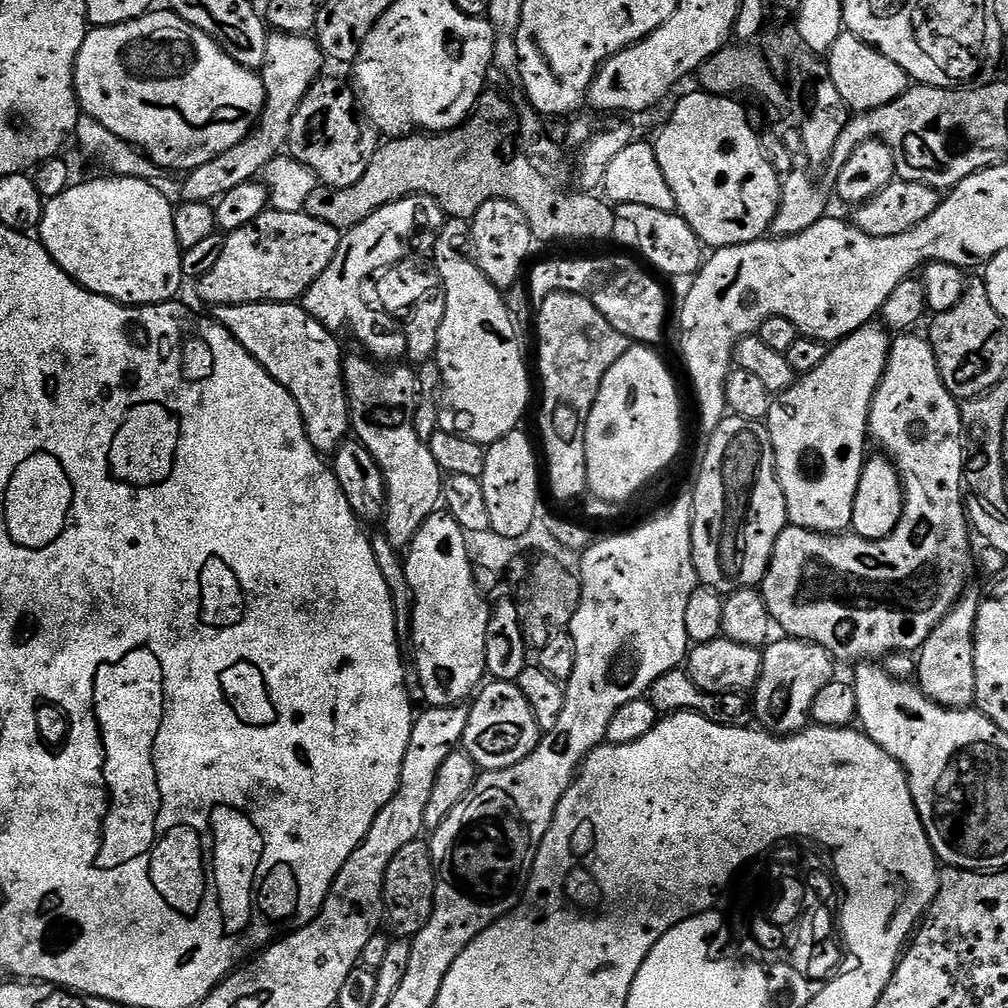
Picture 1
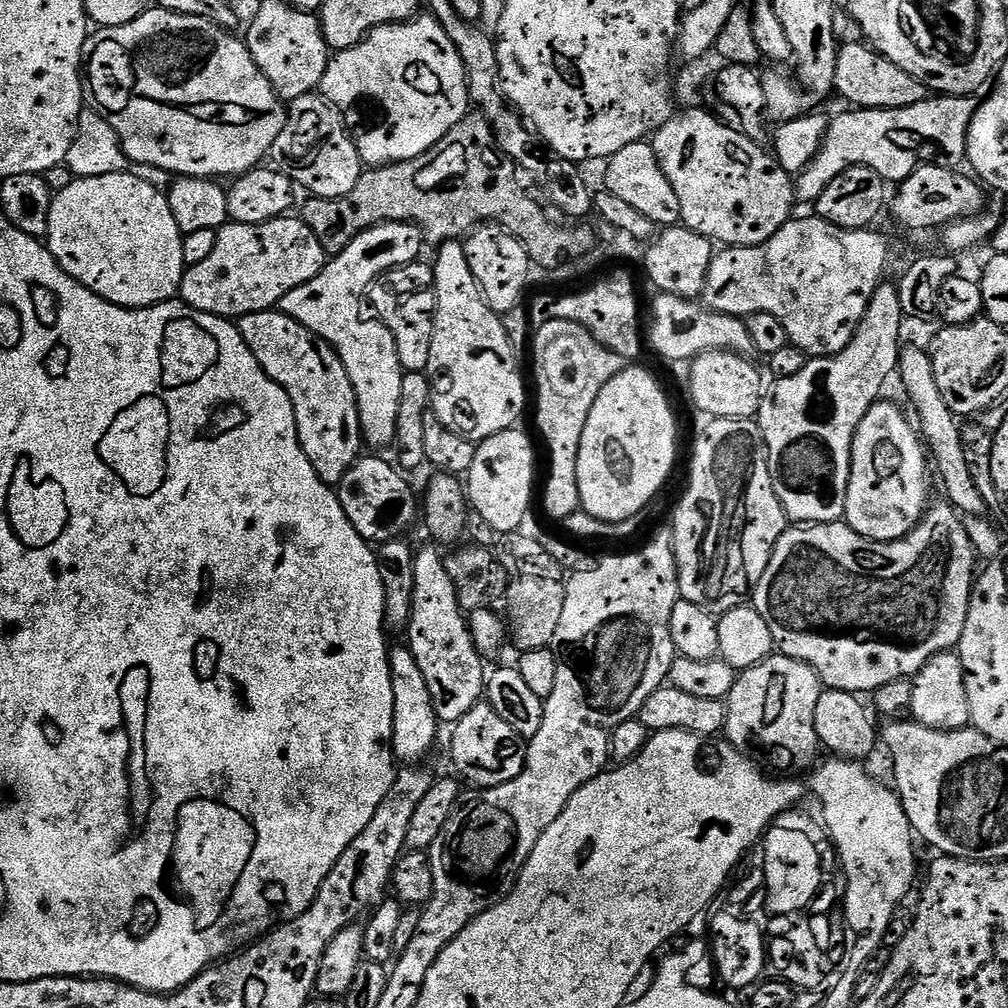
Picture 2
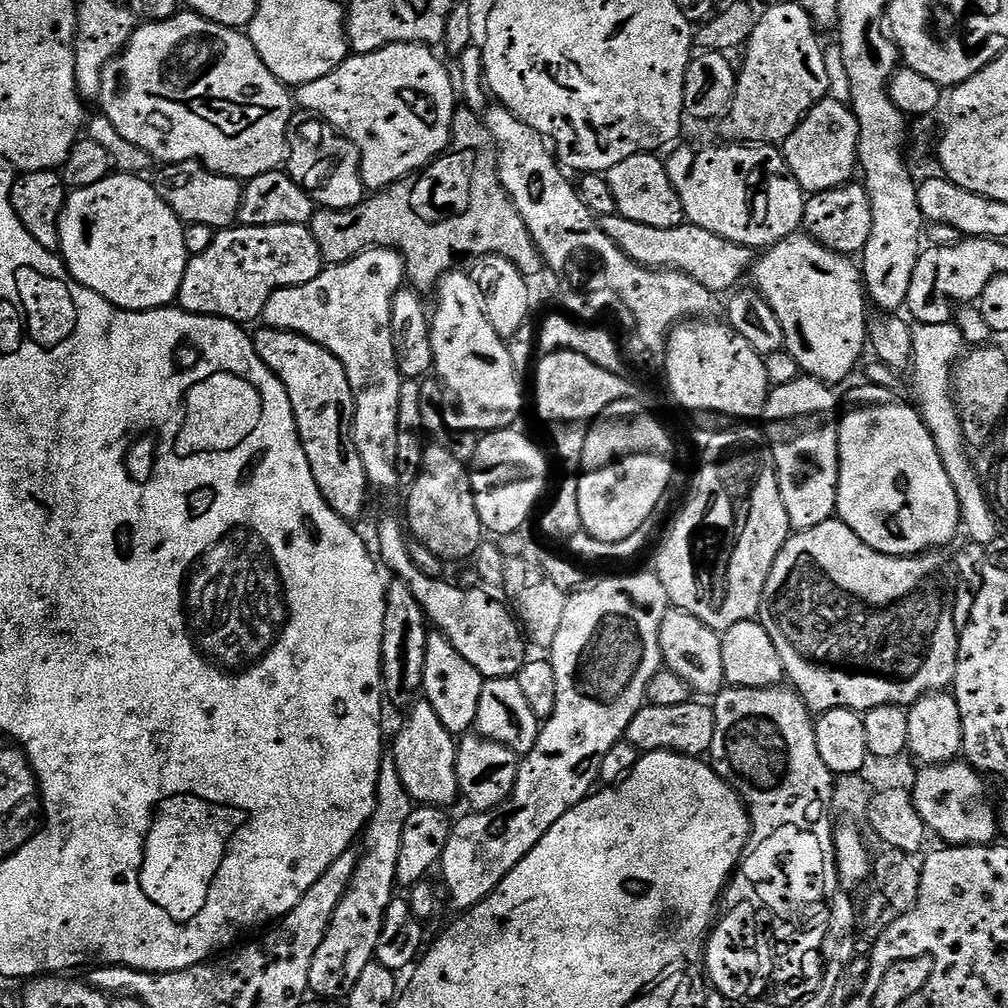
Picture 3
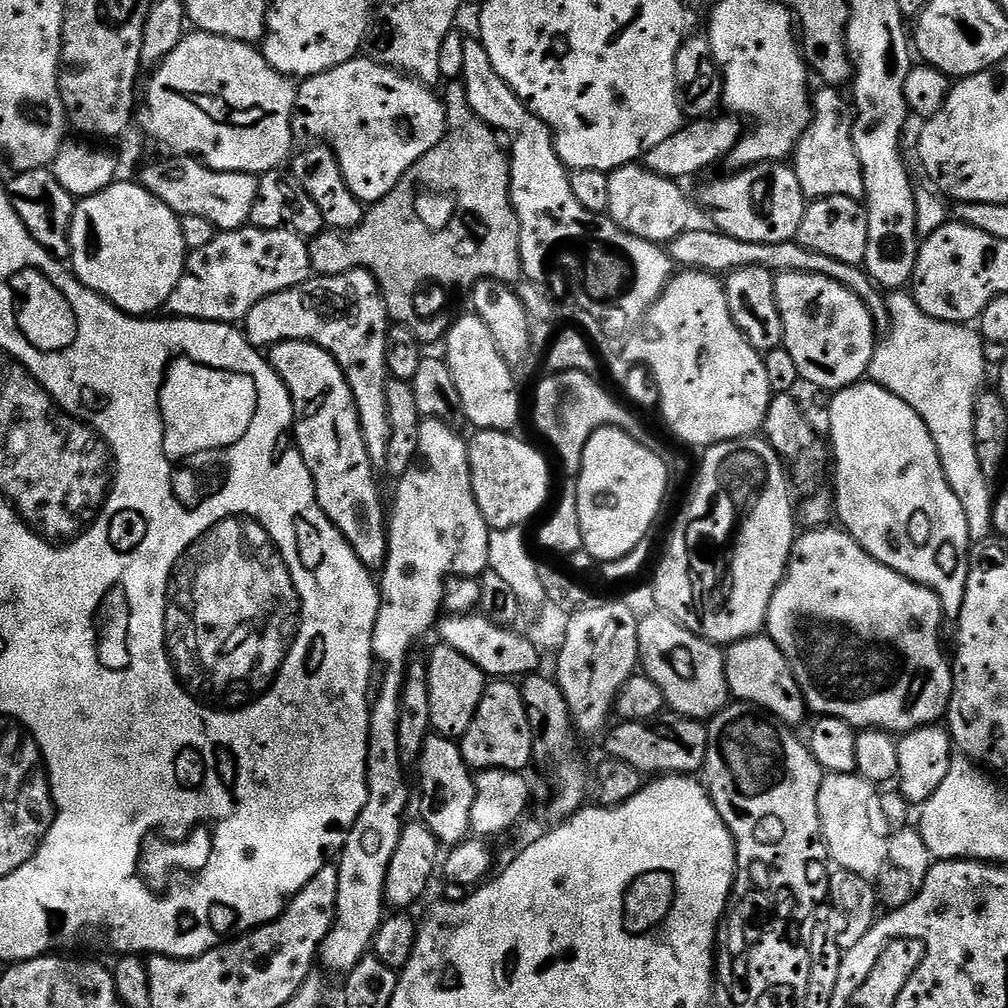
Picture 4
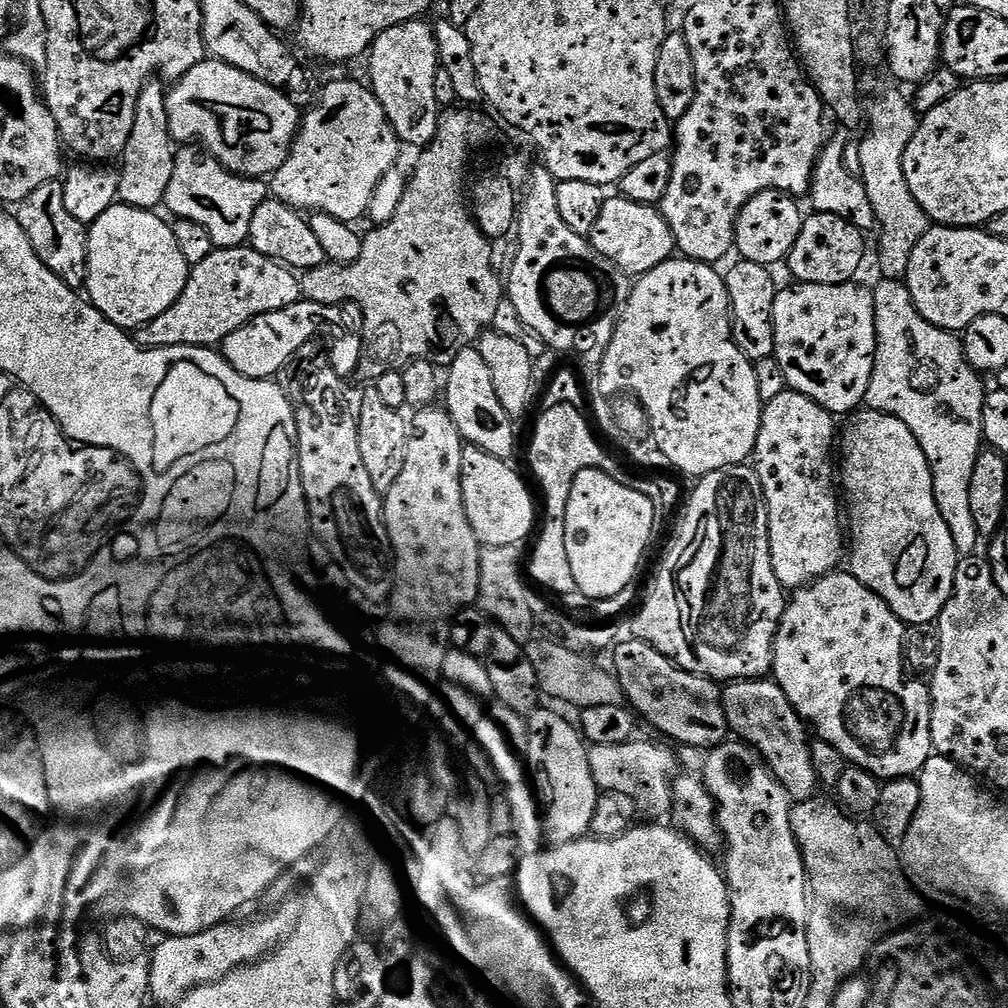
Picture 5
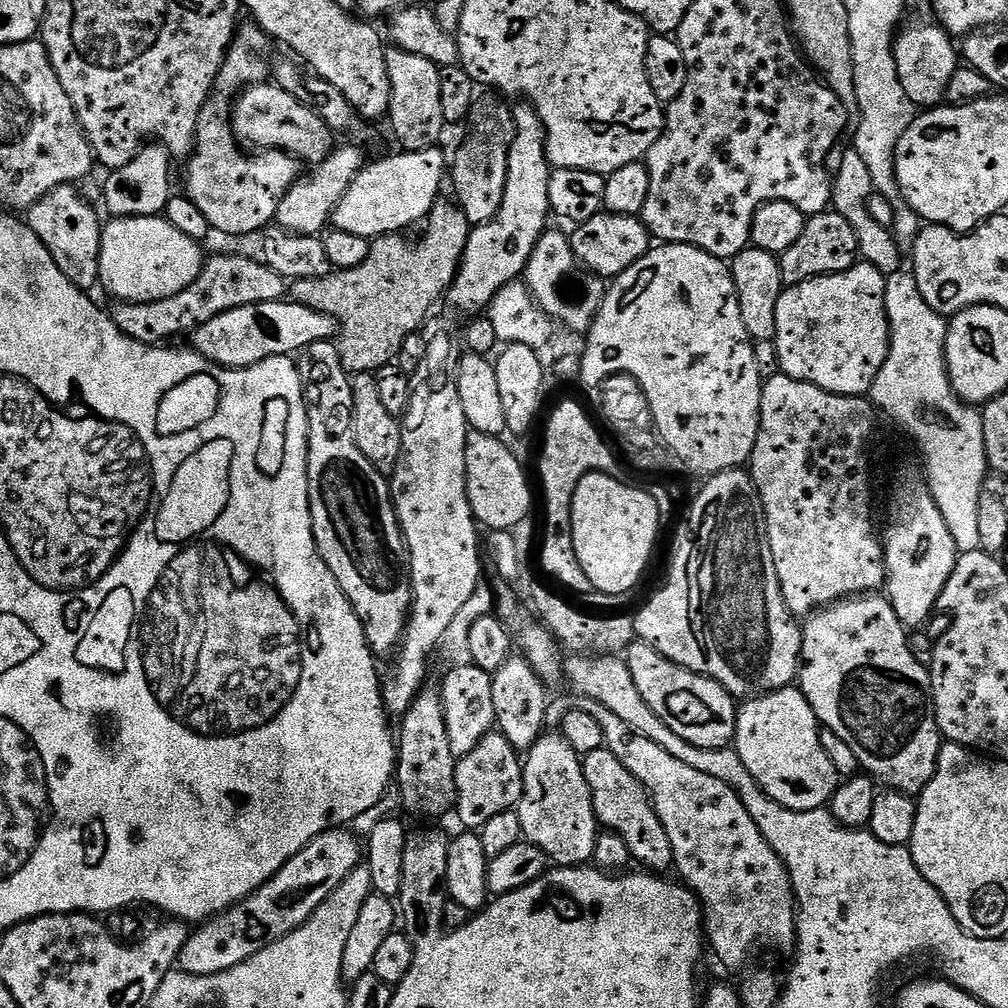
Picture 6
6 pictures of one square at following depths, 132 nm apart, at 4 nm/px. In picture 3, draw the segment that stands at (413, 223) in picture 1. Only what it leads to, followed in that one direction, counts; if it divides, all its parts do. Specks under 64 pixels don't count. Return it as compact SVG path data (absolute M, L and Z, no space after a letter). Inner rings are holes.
M368 248L364 252L359 252L357 256L350 258L344 264L334 264L325 267L324 271L318 274L318 278L314 278L302 286L290 286L289 288L274 290L274 294L270 294L270 298L266 302L262 317L263 327L277 328L278 330L286 330L287 332L297 332L300 336L304 336L308 340L313 340L315 344L322 346L330 354L334 354L334 358L338 358L338 362L346 370L348 381L350 382L350 390L352 391L352 403L354 405L352 441L358 450L358 458L362 458L362 470L366 470L366 478L368 479L369 485L375 491L377 488L380 492L392 492L395 488L399 489L401 487L396 463L398 462L398 390L400 389L402 377L396 365L394 338L391 337L391 310L392 300L395 298L396 293L401 290L405 280L404 258L395 248Z

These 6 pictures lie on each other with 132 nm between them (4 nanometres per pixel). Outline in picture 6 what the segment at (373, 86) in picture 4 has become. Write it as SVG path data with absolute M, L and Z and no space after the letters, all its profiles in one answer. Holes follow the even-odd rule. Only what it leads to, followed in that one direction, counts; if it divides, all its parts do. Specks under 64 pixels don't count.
M337 147L322 163L311 169L312 173L309 176L307 173L303 178L297 180L292 185L292 189L282 198L276 211L275 223L279 227L287 229L288 232L297 232L300 236L314 236L323 233L329 227L336 203L352 185L352 181L366 163L366 157L359 152L361 149L356 148Z

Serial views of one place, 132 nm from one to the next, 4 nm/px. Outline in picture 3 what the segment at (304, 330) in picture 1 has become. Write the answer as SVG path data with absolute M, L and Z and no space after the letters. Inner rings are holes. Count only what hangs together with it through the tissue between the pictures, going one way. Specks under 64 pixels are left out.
M263 326L257 328L257 332L254 332L256 352L265 366L282 382L290 398L290 406L300 435L300 445L306 450L306 458L310 462L314 482L318 482L318 490L322 498L326 498L326 502L341 518L356 522L364 512L364 502L368 492L370 493L370 485L366 478L366 470L362 470L362 458L358 458L358 450L352 441L354 405L346 370L340 365L338 358L334 358L334 354L330 354L325 348L318 346L313 340L300 336L297 332Z

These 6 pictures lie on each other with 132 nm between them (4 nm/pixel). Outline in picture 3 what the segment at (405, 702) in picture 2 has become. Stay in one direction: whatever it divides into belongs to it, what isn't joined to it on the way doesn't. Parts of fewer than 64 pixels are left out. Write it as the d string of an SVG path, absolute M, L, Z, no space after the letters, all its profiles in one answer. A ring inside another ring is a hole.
M420 698L407 709L408 721L400 728L396 736L396 745L391 745L390 756L396 761L396 769L402 778L402 786L412 795L417 805L434 804L449 806L461 799L456 769L457 737L438 722L434 706Z

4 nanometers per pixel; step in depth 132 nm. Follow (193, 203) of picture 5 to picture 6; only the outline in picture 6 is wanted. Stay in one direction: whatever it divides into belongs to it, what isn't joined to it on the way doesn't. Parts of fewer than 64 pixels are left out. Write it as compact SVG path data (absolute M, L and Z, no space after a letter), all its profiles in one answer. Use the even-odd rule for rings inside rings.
M255 22L247 23L237 27L234 43L216 77L216 93L209 96L202 114L198 114L196 146L186 161L188 173L184 176L183 191L206 214L209 225L228 236L248 236L269 227L282 198L302 176L297 157L279 150L256 150L247 156L232 133L230 97L270 76L270 64L263 60L269 37Z

